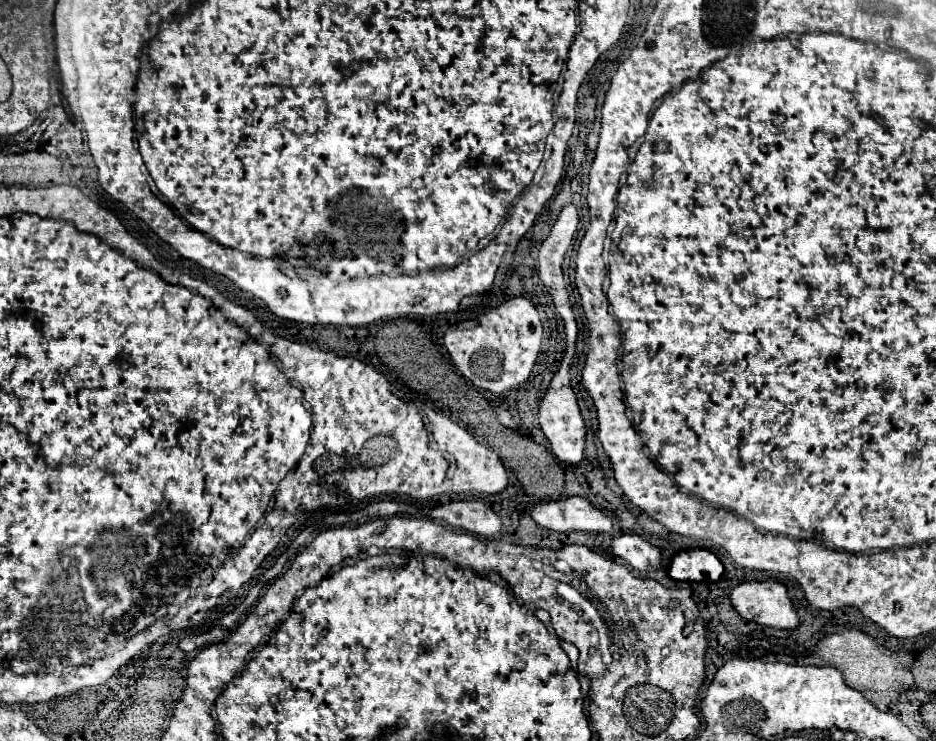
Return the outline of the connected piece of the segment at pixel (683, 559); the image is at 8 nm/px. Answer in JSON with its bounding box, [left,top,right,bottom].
[669,550,725,582]

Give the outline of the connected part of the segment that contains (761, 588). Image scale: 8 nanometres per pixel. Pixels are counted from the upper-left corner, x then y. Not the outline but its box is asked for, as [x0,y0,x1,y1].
[729,582,801,630]

